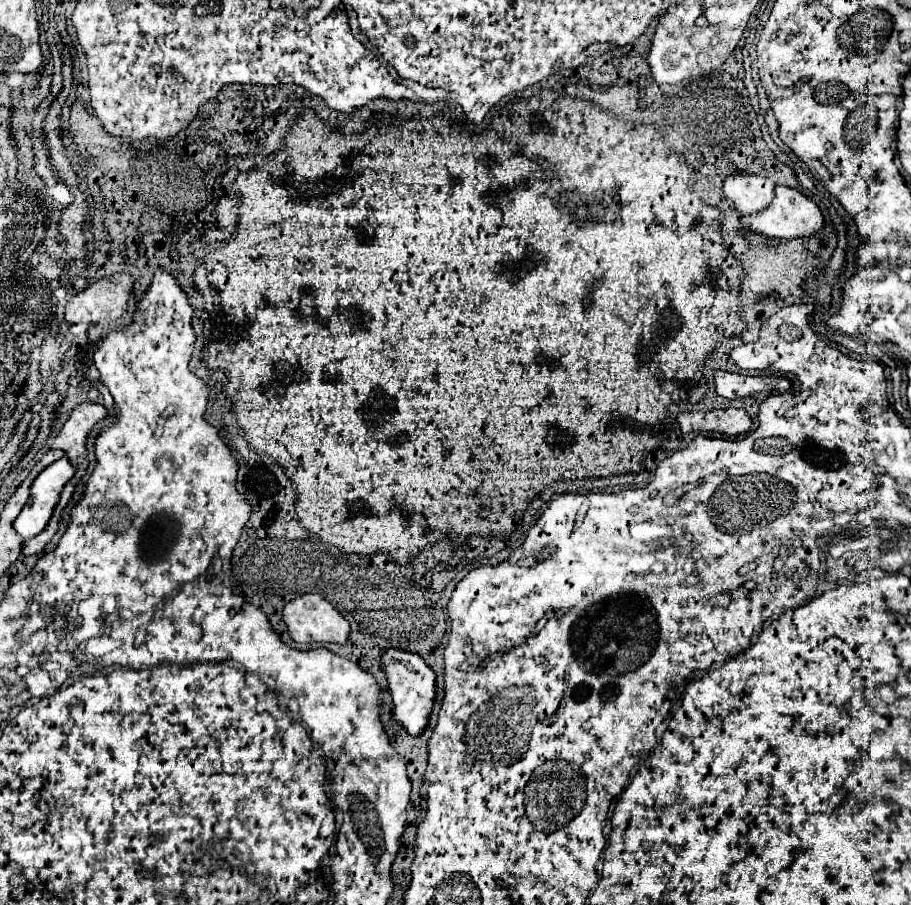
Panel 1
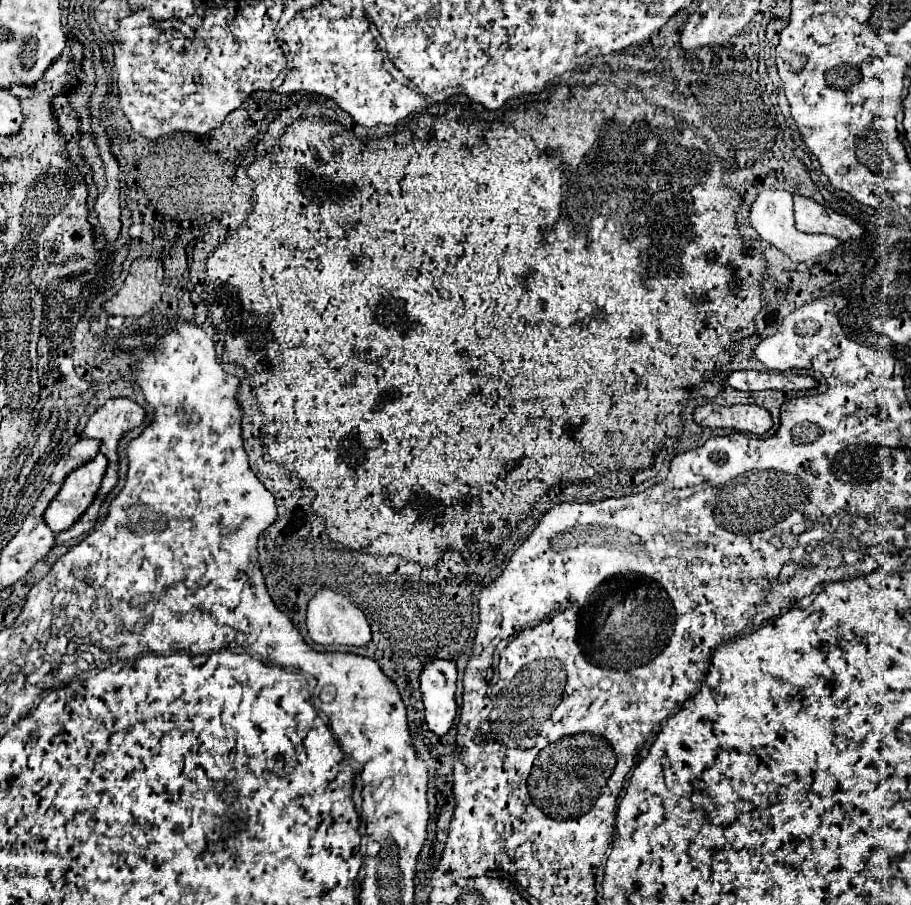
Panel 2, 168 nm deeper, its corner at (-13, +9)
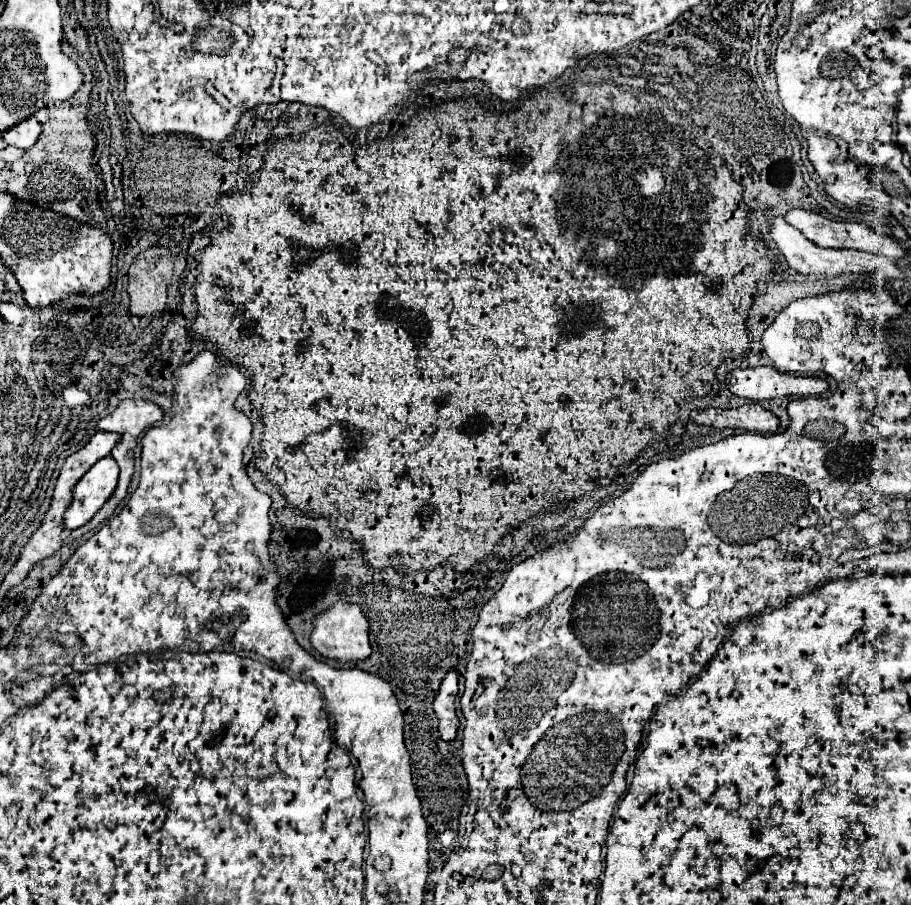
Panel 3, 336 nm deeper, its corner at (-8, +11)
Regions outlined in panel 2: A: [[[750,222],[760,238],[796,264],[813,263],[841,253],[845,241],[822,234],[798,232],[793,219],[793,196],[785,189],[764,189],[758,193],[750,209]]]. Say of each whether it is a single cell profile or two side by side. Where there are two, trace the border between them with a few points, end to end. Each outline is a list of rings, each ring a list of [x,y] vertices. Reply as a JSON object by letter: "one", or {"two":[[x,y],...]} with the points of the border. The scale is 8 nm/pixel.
{"A":"one"}

